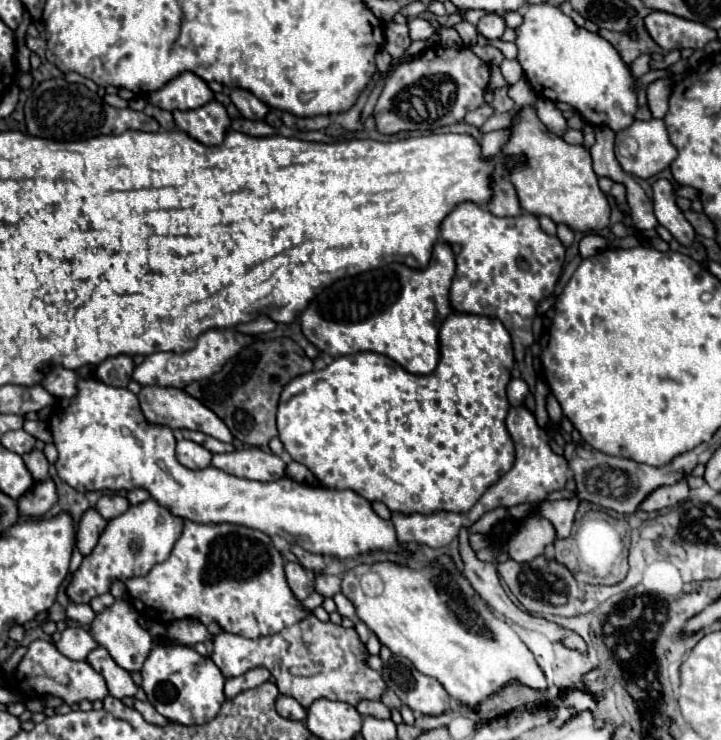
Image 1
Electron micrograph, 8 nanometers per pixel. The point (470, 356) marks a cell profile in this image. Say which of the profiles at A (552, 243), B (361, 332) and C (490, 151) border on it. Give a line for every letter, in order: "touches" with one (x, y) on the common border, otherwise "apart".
A: touches (501, 324)
B: touches (398, 362)
C: apart

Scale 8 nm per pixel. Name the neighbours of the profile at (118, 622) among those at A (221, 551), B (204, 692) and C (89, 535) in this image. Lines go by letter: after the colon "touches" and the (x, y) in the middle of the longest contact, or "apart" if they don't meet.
A: touches (133, 607)
B: touches (147, 657)
C: apart

